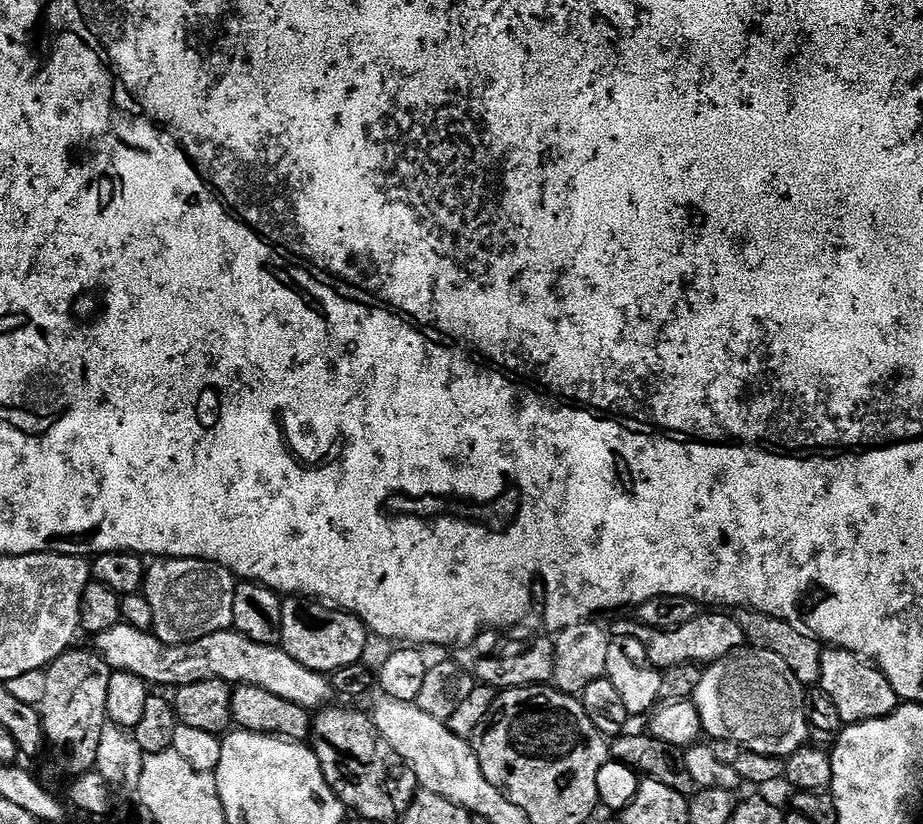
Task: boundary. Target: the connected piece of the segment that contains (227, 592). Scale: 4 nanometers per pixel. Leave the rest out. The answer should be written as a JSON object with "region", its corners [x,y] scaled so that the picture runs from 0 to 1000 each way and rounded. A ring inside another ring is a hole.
{"region":[[[169,677],[159,686],[154,721],[163,731],[163,740],[167,740],[165,771],[178,782],[205,782],[215,774],[223,774],[228,769],[246,767],[254,755],[254,716],[258,708],[238,684],[230,684],[226,680],[187,680]]]}

